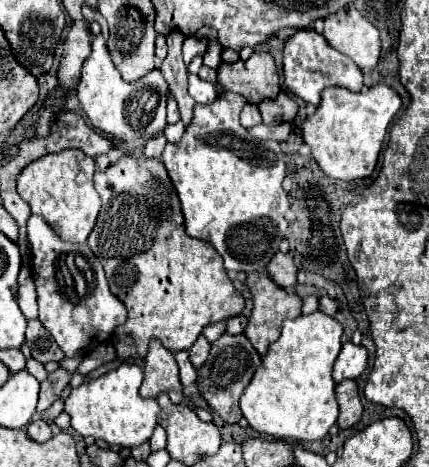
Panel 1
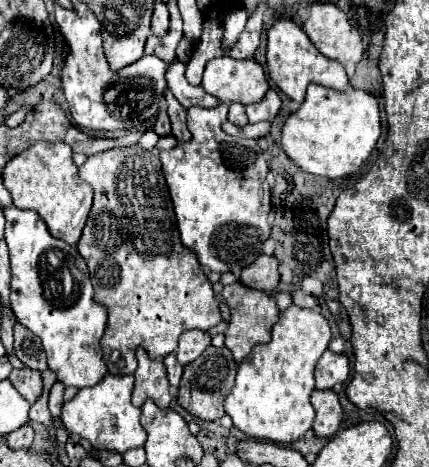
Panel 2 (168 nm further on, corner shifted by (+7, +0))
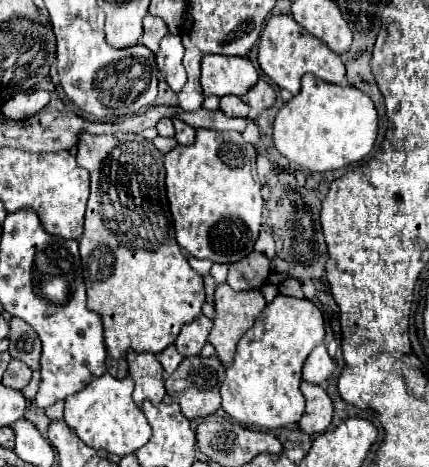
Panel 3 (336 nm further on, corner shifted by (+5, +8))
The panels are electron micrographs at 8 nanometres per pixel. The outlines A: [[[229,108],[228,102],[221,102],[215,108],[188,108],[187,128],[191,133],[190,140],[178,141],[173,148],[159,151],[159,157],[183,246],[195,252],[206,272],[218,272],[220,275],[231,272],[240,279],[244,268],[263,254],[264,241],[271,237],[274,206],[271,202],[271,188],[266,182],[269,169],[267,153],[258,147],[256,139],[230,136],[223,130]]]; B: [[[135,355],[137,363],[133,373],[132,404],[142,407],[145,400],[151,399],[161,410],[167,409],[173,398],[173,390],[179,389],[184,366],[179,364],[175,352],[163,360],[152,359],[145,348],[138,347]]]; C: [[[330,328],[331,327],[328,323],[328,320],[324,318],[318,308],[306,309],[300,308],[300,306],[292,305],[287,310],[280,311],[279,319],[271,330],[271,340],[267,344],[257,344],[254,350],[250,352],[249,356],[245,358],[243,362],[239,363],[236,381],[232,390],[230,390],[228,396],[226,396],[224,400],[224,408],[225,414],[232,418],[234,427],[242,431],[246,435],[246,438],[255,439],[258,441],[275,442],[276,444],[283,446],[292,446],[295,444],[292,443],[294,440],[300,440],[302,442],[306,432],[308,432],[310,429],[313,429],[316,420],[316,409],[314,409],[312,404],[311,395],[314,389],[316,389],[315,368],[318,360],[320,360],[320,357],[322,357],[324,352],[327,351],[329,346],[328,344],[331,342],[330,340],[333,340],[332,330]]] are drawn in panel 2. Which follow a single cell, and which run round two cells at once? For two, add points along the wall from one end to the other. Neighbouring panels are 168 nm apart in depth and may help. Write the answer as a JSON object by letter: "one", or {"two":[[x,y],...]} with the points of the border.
{"A":"one","B":{"two":[[163,360],[168,382],[172,390]]},"C":"one"}

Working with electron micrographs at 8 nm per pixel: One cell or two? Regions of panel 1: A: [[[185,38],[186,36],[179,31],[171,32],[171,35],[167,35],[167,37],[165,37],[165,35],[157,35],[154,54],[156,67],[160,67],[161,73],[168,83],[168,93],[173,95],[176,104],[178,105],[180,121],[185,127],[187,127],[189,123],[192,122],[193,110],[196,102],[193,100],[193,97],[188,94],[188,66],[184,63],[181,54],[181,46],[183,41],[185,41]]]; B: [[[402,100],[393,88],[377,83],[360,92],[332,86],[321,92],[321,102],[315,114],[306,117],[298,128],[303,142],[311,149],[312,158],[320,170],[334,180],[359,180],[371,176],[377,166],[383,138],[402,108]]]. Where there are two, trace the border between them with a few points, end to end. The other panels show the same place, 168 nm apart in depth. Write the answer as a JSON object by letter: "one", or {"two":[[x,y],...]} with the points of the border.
{"A":{"two":[[166,37],[167,51],[160,62],[160,66]]},"B":"one"}

